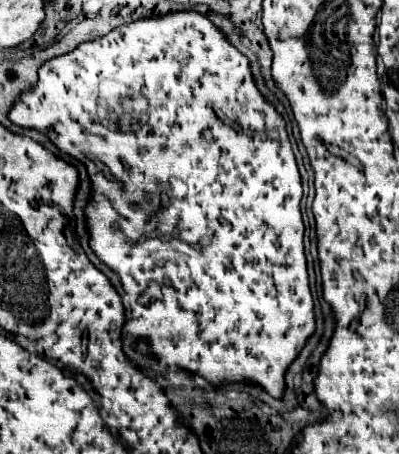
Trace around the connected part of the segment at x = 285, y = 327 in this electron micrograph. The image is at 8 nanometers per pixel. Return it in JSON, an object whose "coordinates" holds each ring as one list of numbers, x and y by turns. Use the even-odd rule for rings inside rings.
{"coordinates":[[184,11,184,13,168,13,164,17,152,17,152,19,140,19,130,25,122,25,108,35,78,45,72,53,66,53,62,57,54,57,42,65,42,71,38,71,38,85,30,89,30,93,22,93,22,97,16,101,12,113,8,113,8,119,20,127,42,131,50,137,50,141,62,151,68,153,80,161,86,163,88,173,94,183,92,193,92,205,88,207,88,225,90,225,90,247,94,253,110,265,122,279,124,291,132,295,132,319,128,333,134,341,144,341,150,345,150,351,166,365,166,367,184,367,188,371,200,373,210,383,218,381,256,381,266,387,266,391,274,397,282,395,284,389,284,371,294,361,298,351,302,349,304,341,314,333,314,303,308,287,308,273,306,273,306,257,304,257,304,225,302,225,302,214,300,201,303,196,301,176,296,167,296,159,292,153,292,145,288,139,288,133,284,129,284,119,276,113,272,105,264,101,260,91,256,89,256,83,250,73,248,59,234,49,224,33,210,23,200,13],[102,81,116,81,126,83,132,91,138,91,148,99,148,121,142,125,142,129,126,129,108,125,108,121,100,121,98,117,98,93],[218,111,226,115,228,121,218,117],[170,179,180,179,186,183,188,193,182,199,176,199,170,189],[200,241,208,241,208,245,200,245],[164,259,166,265,158,267,156,261],[150,281,160,283,160,295,152,297,148,293]]}

